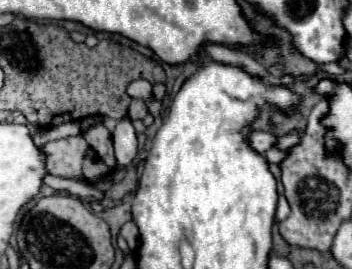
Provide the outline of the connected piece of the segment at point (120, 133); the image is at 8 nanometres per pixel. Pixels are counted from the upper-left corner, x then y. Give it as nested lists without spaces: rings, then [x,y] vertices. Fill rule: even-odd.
[[[128,117],[120,119],[114,133],[112,133],[112,141],[114,141],[114,153],[116,153],[116,161],[120,169],[126,169],[132,159],[138,153],[138,141],[136,141],[136,133],[134,127],[130,123]]]

